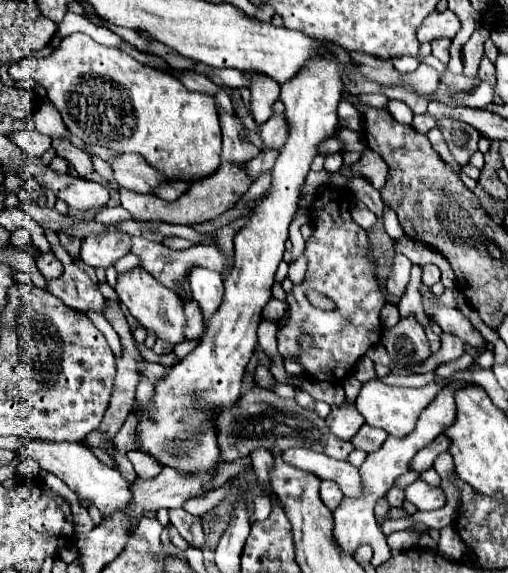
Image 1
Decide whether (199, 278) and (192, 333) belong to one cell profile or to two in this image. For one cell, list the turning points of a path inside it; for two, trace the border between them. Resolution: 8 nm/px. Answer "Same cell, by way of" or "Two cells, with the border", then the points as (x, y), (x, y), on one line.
Two cells, with the border (192, 298), (192, 300), (198, 301), (199, 305), (202, 306), (203, 317), (205, 321)

